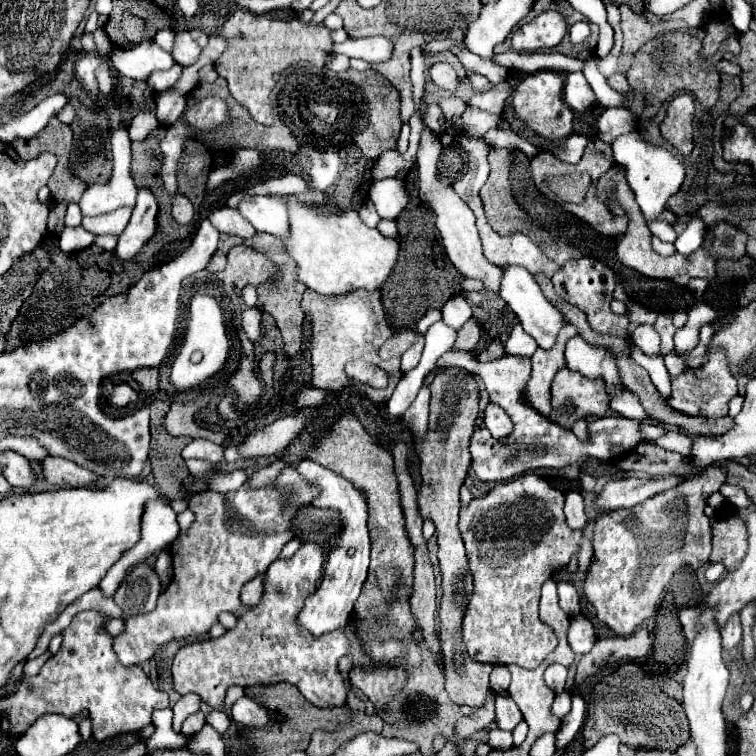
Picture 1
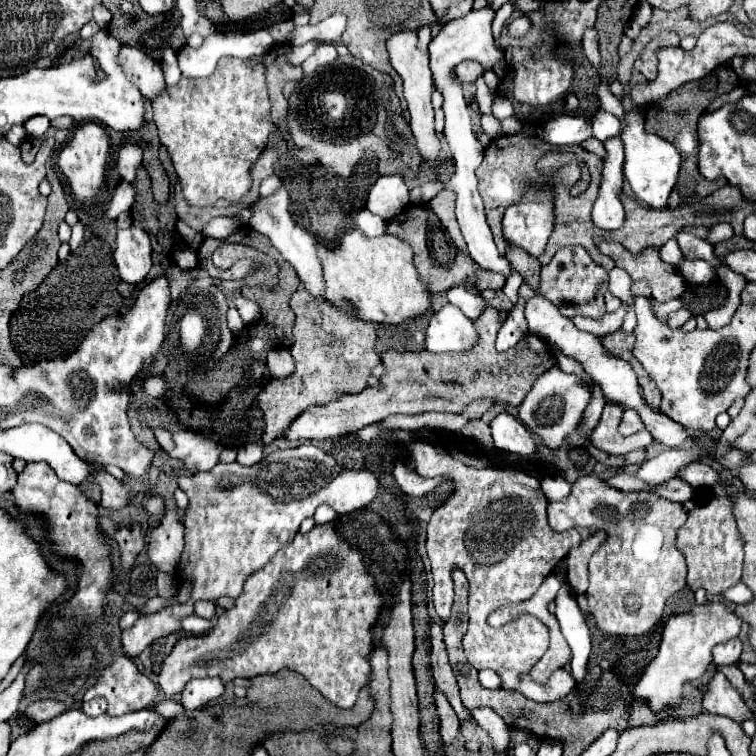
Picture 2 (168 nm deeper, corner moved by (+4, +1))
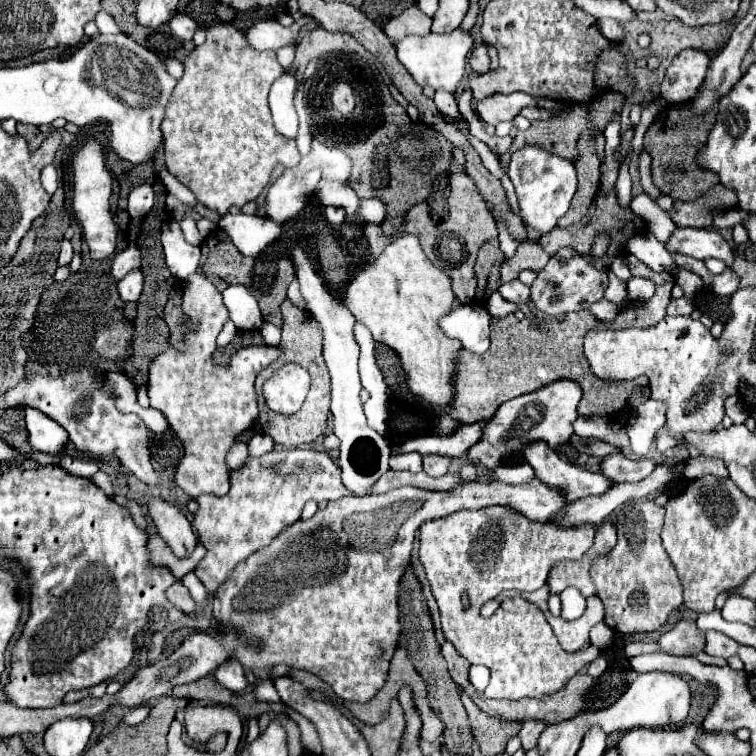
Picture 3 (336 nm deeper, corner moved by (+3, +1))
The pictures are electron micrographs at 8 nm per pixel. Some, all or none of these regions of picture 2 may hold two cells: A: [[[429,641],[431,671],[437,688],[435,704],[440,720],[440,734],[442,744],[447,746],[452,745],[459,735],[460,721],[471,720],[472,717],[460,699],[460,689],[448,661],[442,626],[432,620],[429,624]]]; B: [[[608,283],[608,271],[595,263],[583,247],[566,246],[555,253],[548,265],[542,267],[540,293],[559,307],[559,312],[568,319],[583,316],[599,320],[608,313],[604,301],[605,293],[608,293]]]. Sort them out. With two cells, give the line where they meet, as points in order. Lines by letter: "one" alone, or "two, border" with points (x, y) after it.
A: two, border (437, 688), (449, 704), (460, 720)
B: one

